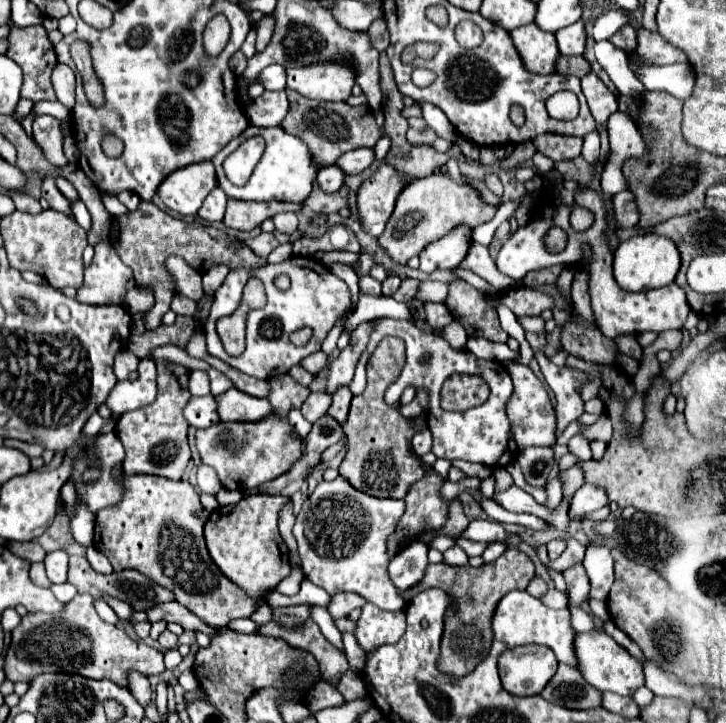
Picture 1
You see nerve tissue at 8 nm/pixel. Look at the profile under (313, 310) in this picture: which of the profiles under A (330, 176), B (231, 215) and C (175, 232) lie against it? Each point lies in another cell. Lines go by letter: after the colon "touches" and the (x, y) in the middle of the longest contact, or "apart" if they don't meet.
A: apart
B: apart
C: touches (245, 267)

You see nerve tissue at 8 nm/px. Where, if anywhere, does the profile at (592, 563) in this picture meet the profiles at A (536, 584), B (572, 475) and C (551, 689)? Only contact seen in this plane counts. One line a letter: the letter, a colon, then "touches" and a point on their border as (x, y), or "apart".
A: apart
B: apart
C: apart

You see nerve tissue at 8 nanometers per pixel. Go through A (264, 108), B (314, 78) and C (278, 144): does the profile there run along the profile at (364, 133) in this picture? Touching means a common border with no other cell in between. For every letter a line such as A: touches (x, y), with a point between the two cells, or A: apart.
A: touches (285, 115)
B: touches (317, 99)
C: touches (302, 141)

